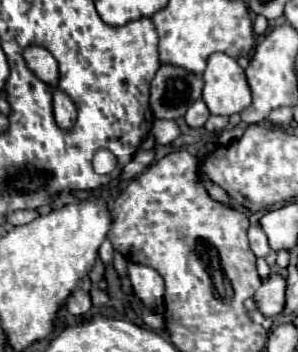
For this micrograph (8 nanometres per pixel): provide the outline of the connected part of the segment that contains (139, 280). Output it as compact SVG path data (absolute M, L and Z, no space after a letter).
M129 263L127 271L129 271L133 293L143 301L143 305L153 313L163 313L165 311L163 277L153 267L139 265L139 263Z

